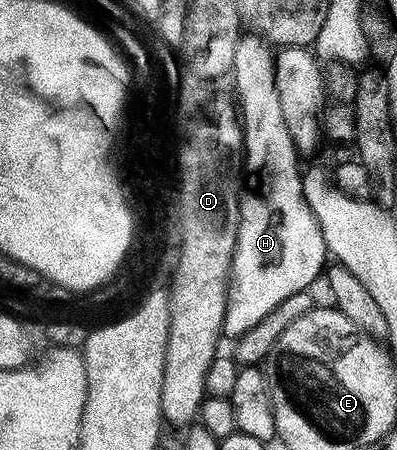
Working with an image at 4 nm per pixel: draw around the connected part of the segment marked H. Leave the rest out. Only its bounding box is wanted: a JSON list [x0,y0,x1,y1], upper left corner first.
[225,33,327,337]

